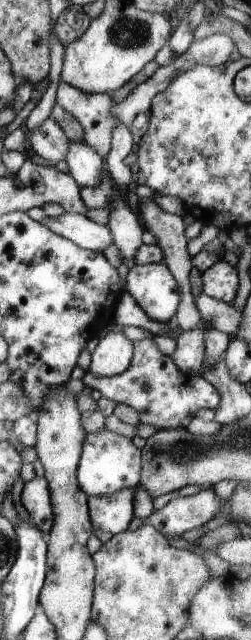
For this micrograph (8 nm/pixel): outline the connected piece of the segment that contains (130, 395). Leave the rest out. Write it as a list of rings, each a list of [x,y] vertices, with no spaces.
[[[154,336],[133,342],[134,359],[131,367],[122,374],[109,378],[95,376],[86,371],[81,378],[87,391],[97,390],[113,404],[125,404],[139,414],[142,424],[149,424],[158,430],[175,430],[186,428],[185,420],[192,420],[201,409],[217,411],[221,396],[211,382],[207,382],[201,374],[185,374],[181,372],[171,356],[161,354]]]

